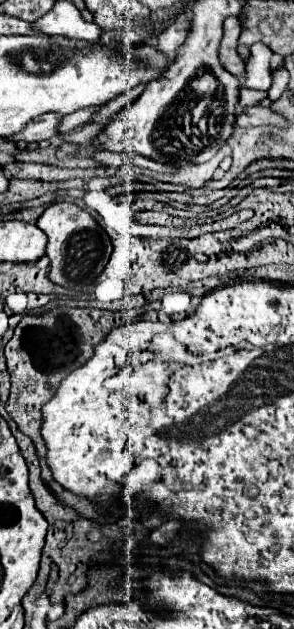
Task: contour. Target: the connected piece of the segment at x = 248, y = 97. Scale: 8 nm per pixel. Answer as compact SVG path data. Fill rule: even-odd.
M241 88L241 94L239 94L239 108L259 104L259 100L265 98L265 96L267 96L265 90L249 90L249 88Z

